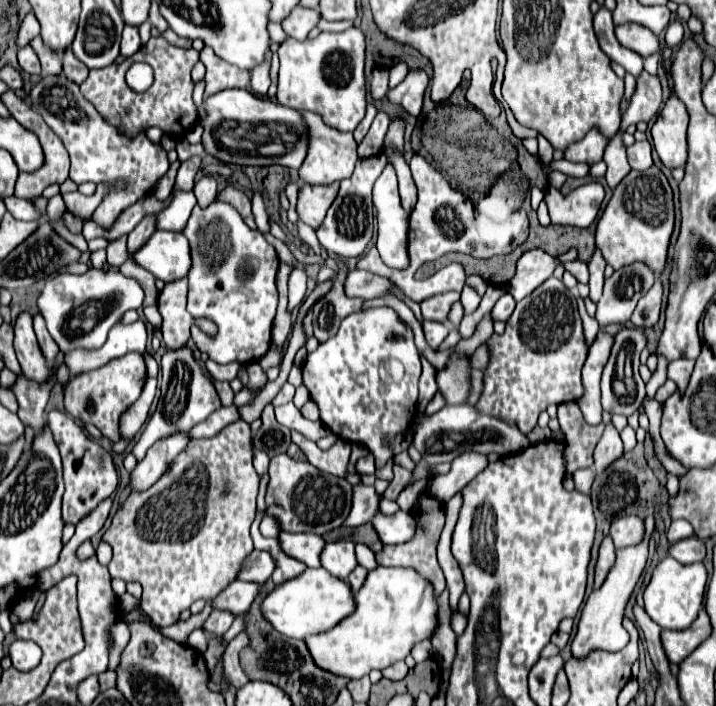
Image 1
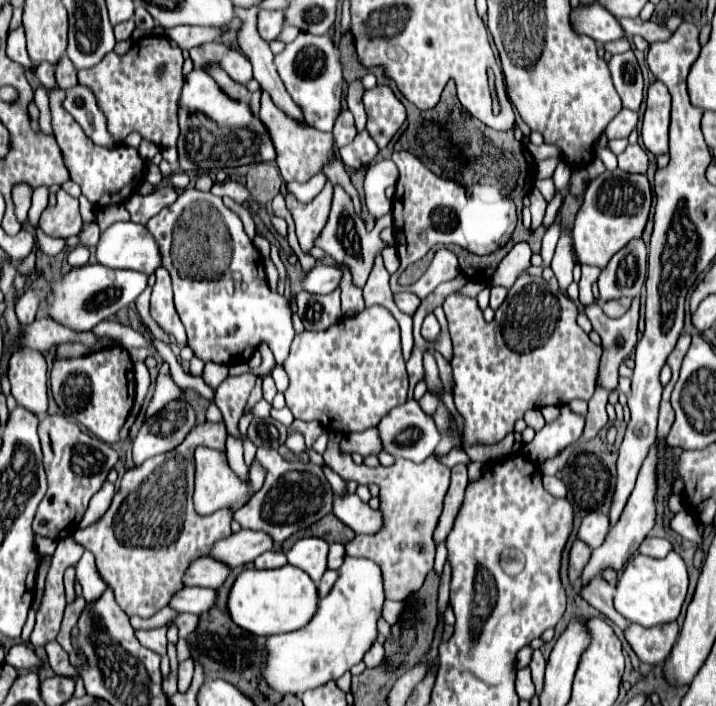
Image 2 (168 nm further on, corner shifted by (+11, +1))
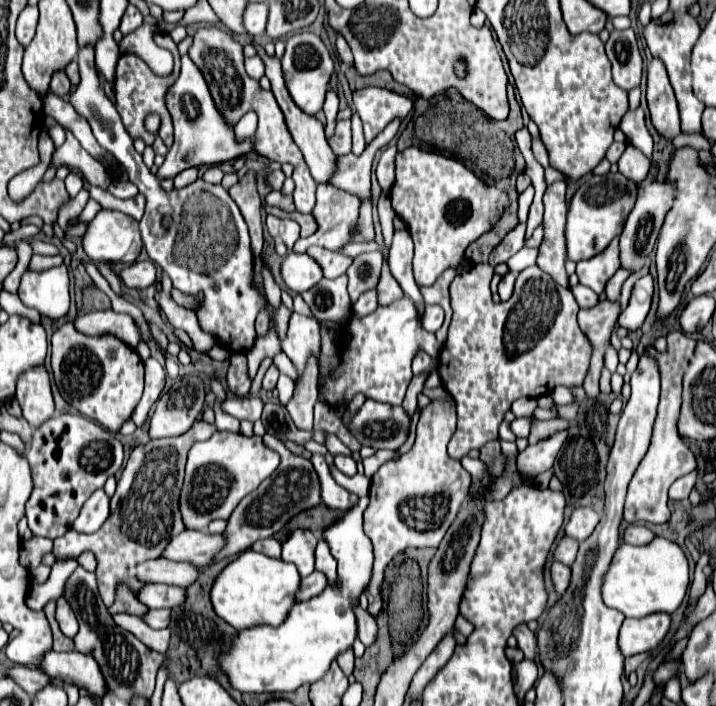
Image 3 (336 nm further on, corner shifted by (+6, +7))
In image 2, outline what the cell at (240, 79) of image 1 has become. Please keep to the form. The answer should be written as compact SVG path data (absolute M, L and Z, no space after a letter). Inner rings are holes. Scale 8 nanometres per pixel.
M212 41L212 43L200 45L200 47L192 47L190 57L192 57L196 69L202 69L202 65L206 65L210 61L216 61L224 67L224 71L234 81L246 85L252 79L252 65L246 61L246 57L240 51L226 47L224 43Z

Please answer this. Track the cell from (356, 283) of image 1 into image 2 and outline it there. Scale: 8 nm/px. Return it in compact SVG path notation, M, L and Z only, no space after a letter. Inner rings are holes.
M314 265L308 273L302 275L300 281L302 281L304 291L326 295L338 287L340 271L330 265Z

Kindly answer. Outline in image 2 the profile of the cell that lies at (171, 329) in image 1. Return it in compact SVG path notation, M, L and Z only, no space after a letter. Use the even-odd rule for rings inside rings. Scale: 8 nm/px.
M164 267L156 269L156 285L152 289L152 299L150 299L150 315L152 319L168 333L172 335L180 345L186 345L186 331L182 321L178 319L178 313L172 303L172 283L170 275Z

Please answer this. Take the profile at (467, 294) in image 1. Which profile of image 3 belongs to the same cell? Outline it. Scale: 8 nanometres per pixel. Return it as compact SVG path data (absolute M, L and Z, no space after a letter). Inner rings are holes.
M489 263L473 265L469 273L455 277L449 285L453 319L449 325L449 337L439 355L439 373L443 387L453 395L457 403L457 431L449 443L449 455L457 461L461 461L471 449L479 449L489 441L499 439L499 425L503 423L505 413L511 409L511 403L515 399L537 399L541 395L551 395L559 385L567 389L583 387L593 353L589 337L577 325L579 305L569 287L557 285L539 267L527 267L517 275L515 293L511 295L511 299L493 303L490 283L494 273L494 268Z

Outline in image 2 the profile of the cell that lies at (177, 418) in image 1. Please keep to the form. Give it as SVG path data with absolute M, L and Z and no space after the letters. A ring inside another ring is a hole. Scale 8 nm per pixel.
M162 363L160 375L156 379L156 391L154 391L154 397L152 397L150 405L148 405L146 417L152 417L162 407L166 407L170 401L176 401L176 399L184 399L184 391L172 381L172 377L168 373L168 363Z

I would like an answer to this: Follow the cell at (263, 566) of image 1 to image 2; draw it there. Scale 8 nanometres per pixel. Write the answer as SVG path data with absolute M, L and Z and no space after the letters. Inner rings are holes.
M196 559L184 573L186 587L210 587L216 589L224 583L230 569L214 559Z

